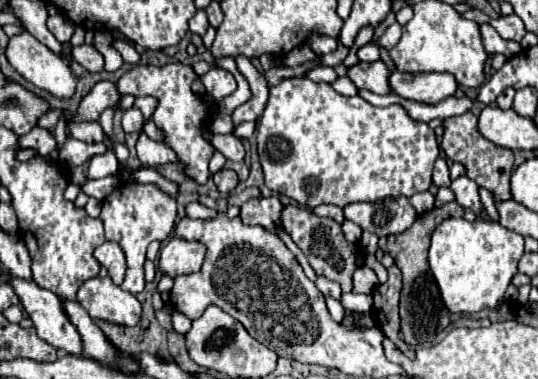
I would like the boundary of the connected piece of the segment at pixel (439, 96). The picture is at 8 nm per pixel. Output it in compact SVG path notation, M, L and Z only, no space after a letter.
M391 72L389 74L391 92L415 100L421 104L437 104L455 94L457 82L451 74L405 74L405 72Z

